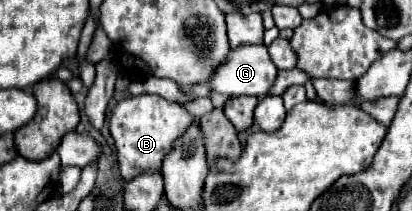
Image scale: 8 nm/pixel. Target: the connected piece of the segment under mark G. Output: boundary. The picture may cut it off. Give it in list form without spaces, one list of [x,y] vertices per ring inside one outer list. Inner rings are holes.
[[[239,46],[239,50],[231,50],[231,54],[227,56],[227,62],[223,66],[219,66],[219,72],[215,72],[215,78],[211,78],[211,90],[227,94],[227,96],[257,96],[263,98],[269,94],[271,86],[275,84],[277,78],[277,66],[271,62],[269,58],[263,58],[261,54],[257,54],[259,46]]]

